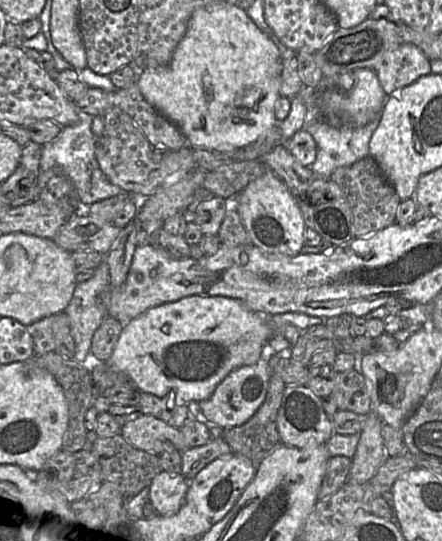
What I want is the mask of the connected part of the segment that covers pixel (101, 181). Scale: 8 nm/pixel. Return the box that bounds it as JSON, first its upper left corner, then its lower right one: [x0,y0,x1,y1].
[40,115,123,207]

